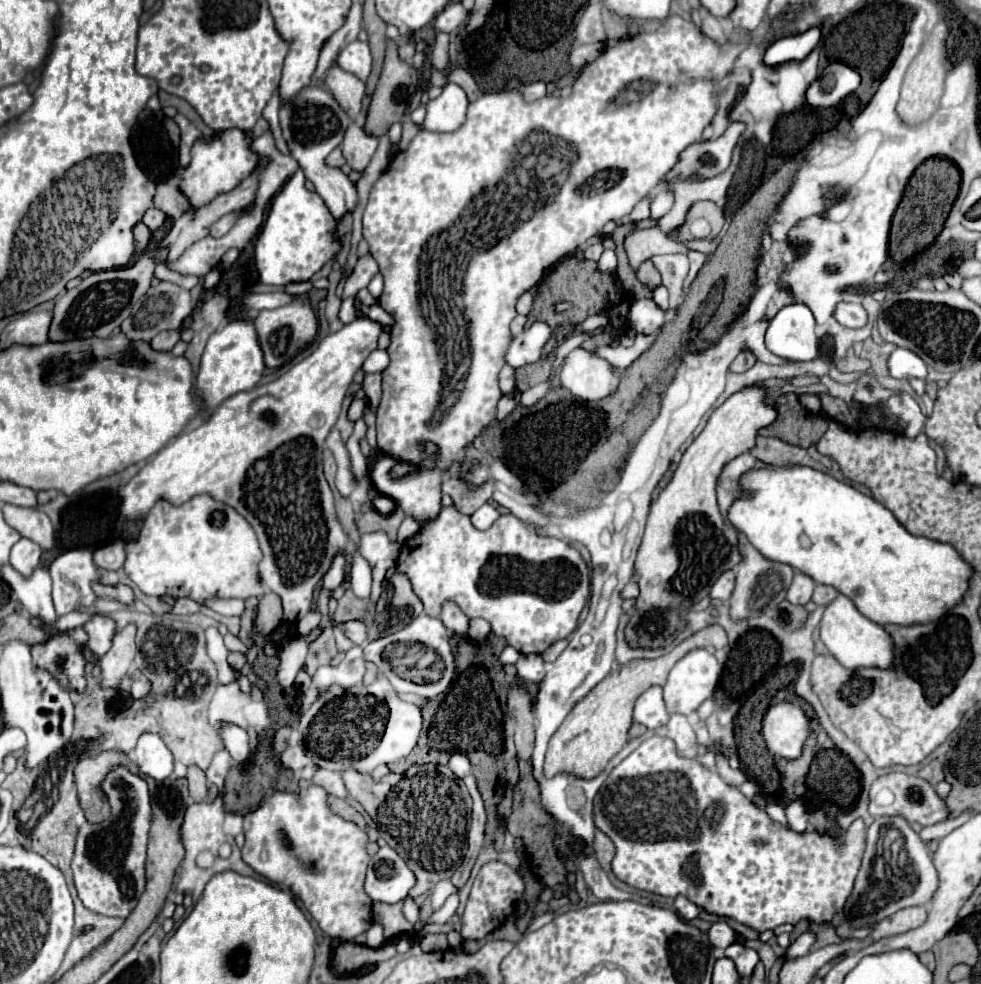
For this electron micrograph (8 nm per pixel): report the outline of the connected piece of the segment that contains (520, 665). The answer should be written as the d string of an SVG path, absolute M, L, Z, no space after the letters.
M521 655L519 661L515 663L517 667L517 675L523 681L541 681L541 677L545 677L545 663L541 659L541 655Z

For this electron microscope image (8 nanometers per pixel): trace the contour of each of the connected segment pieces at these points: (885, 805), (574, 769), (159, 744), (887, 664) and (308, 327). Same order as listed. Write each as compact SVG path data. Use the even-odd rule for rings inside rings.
M887 773L881 775L877 781L873 781L869 791L869 813L873 817L883 817L883 815L905 817L909 823L917 821L923 827L947 819L947 807L943 799L937 797L933 785L921 777L913 777L907 773Z
M711 625L697 635L689 637L681 645L677 645L669 655L663 655L659 659L649 659L649 661L629 661L627 665L619 667L611 675L607 675L587 697L583 697L573 711L565 717L557 733L549 741L549 749L545 755L545 765L543 765L543 775L547 779L555 777L557 773L567 773L573 777L581 779L593 779L597 777L607 763L611 761L613 755L617 755L623 745L627 743L629 727L633 723L633 705L637 697L647 691L653 685L665 685L665 679L673 665L685 657L693 649L723 649L727 645L727 635L719 625Z
M143 733L135 747L135 763L143 775L165 781L173 773L171 751L157 733Z
M837 595L837 599L827 605L821 619L821 641L827 645L829 653L847 669L877 667L877 669L887 671L895 665L893 637L881 625L861 615L857 607L853 605L853 601L845 595Z
M293 301L289 305L271 309L271 311L261 311L255 319L255 331L259 337L259 345L265 357L265 365L267 367L281 367L285 363L289 363L293 359L293 355L297 355L299 349L303 349L307 343L313 341L315 333L317 333L317 317L307 301Z

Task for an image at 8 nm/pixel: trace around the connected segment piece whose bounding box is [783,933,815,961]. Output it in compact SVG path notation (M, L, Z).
M803 933L801 937L797 937L797 939L785 949L785 955L783 955L785 961L797 959L797 957L803 957L805 953L809 953L813 941L815 941L815 935L813 935L813 933Z

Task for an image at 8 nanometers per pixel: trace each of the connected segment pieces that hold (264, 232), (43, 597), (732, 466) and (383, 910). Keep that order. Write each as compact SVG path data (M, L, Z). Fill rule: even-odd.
M297 169L297 173L293 173L293 177L289 177L289 181L273 197L267 221L257 237L255 267L259 281L285 287L289 283L311 279L341 249L333 235L335 223L337 221L331 217L321 197L305 189L305 173Z
M7 563L1 567L1 577L17 593L27 617L41 617L45 623L53 623L57 619L51 601L51 577L45 567L37 567L29 577L25 577Z
M743 453L743 455L739 455L737 459L733 459L733 461L725 467L725 471L721 473L719 483L717 483L717 499L719 499L721 515L723 515L723 519L725 519L727 523L729 523L729 519L727 519L729 507L735 503L735 499L739 499L739 497L745 495L743 489L741 489L741 485L739 485L741 477L743 477L745 473L749 473L751 469L761 469L761 467L767 467L767 463L755 459L751 453Z
M399 901L399 903L393 903L393 905L375 903L379 923L385 929L385 939L391 939L391 937L395 937L399 933L413 933L415 931L415 927L403 915L403 903L405 901Z

